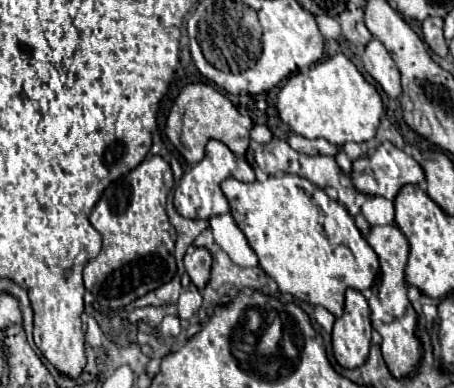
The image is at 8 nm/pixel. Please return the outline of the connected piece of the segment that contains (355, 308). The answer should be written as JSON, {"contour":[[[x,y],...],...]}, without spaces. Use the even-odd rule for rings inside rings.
{"contour":[[[357,289],[345,291],[345,311],[333,325],[333,357],[345,369],[361,367],[369,355],[371,321],[367,299]]]}

